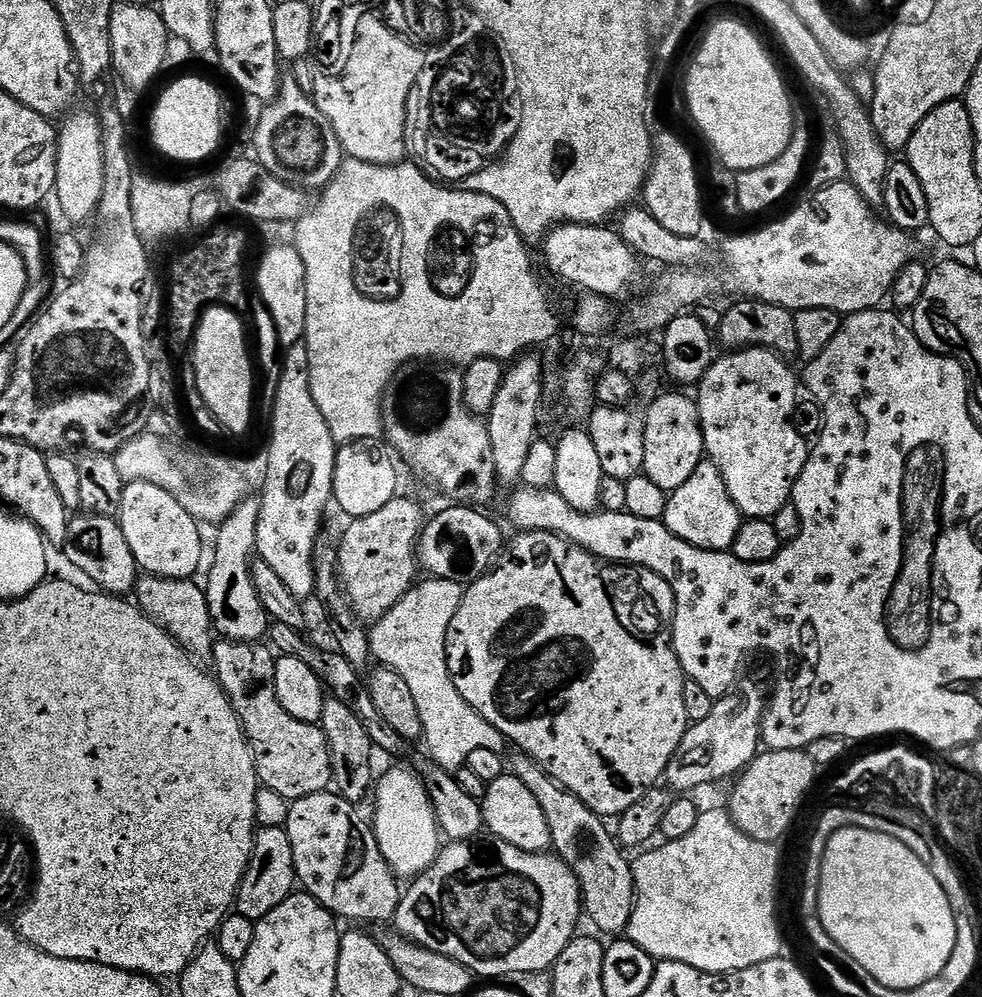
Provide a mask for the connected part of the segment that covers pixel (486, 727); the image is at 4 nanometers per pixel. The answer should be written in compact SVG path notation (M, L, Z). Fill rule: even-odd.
M429 577L413 585L411 591L407 592L386 615L375 621L369 629L371 657L381 666L389 668L400 674L406 681L406 685L412 693L418 716L422 720L424 743L430 752L429 759L449 773L461 771L467 760L476 750L492 750L503 753L508 743L496 727L490 726L484 718L470 707L461 694L458 693L452 679L449 676L448 659L446 658L446 638L450 628L450 622L458 612L458 606L464 597L465 587L449 579L440 577Z

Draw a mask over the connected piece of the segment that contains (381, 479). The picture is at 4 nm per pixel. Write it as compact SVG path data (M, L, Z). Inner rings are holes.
M379 439L351 440L349 444L340 444L336 450L332 483L335 507L340 507L348 518L374 514L374 510L382 510L386 502L395 500L398 496L395 463L397 464L397 461L393 453Z

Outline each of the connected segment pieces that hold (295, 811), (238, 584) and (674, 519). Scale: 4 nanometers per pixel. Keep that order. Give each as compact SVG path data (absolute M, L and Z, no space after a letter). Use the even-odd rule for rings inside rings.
M332 790L291 801L286 827L294 850L296 878L303 891L341 921L391 921L400 904L402 888L396 885L398 877L380 853L373 829L364 825L356 810L355 803Z
M247 498L219 525L218 550L207 593L212 627L225 640L254 644L269 635L270 617L262 606L252 577L259 509L259 499Z
M702 462L694 474L678 486L678 490L670 493L662 523L675 536L690 542L690 546L703 548L705 552L726 552L738 534L742 517L726 490L726 482L720 477L720 472L712 463Z

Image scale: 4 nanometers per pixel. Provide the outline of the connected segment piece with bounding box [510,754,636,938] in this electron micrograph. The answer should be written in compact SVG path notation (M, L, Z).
M516 754L512 766L510 762L510 772L520 779L530 794L534 794L534 798L538 798L538 806L542 806L542 814L550 826L555 855L563 859L580 883L582 908L587 919L588 916L592 919L597 933L605 932L608 938L619 937L627 929L632 907L636 905L636 883L629 857L624 857L627 855L616 843L613 833L604 829L605 821L591 812L574 793L546 775L538 762Z

